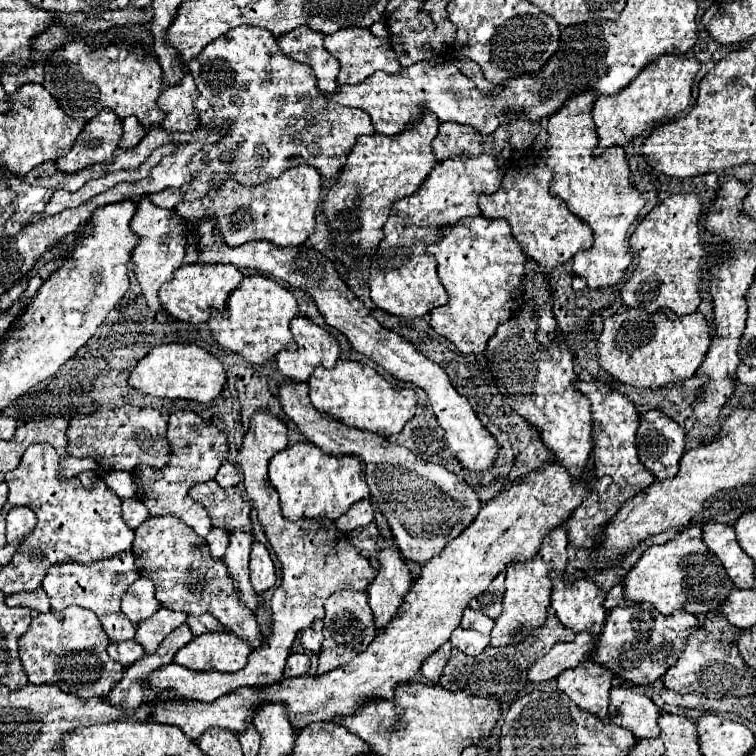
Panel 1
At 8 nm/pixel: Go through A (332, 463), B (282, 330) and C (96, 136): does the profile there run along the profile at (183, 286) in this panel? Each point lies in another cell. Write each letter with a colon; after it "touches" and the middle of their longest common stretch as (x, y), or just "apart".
A: apart
B: touches (229, 296)
C: apart

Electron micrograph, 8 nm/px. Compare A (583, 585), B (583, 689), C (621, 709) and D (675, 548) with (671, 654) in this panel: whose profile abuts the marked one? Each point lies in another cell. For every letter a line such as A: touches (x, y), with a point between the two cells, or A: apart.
A: touches (604, 623)
B: touches (605, 667)
C: touches (627, 684)
D: touches (664, 613)

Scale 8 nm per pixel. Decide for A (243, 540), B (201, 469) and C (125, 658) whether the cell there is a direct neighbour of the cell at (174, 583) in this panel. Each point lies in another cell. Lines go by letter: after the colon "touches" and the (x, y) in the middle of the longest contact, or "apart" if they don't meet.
A: touches (235, 587)
B: touches (181, 521)
C: apart

